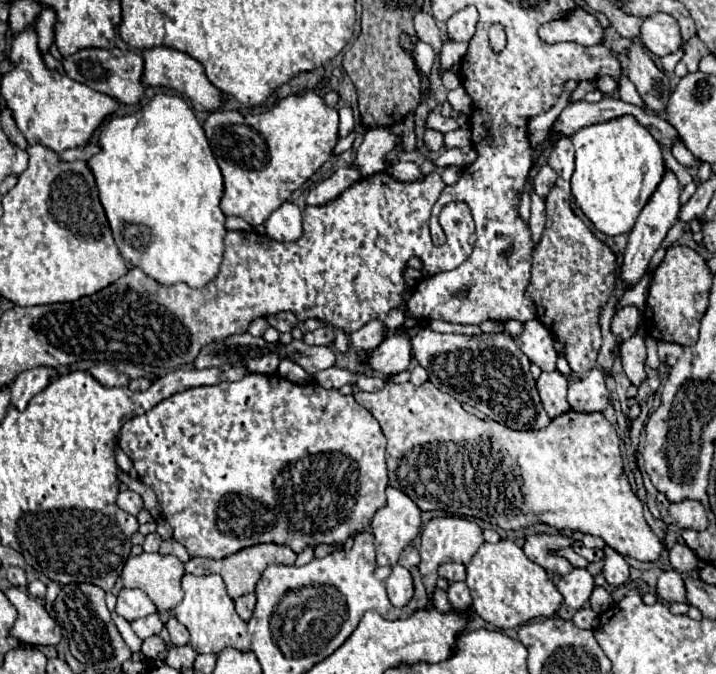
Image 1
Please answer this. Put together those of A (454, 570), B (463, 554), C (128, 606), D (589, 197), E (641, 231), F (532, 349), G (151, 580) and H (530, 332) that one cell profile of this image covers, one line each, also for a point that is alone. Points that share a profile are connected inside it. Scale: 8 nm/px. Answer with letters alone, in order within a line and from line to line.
A
B
C
D
E
F H
G

